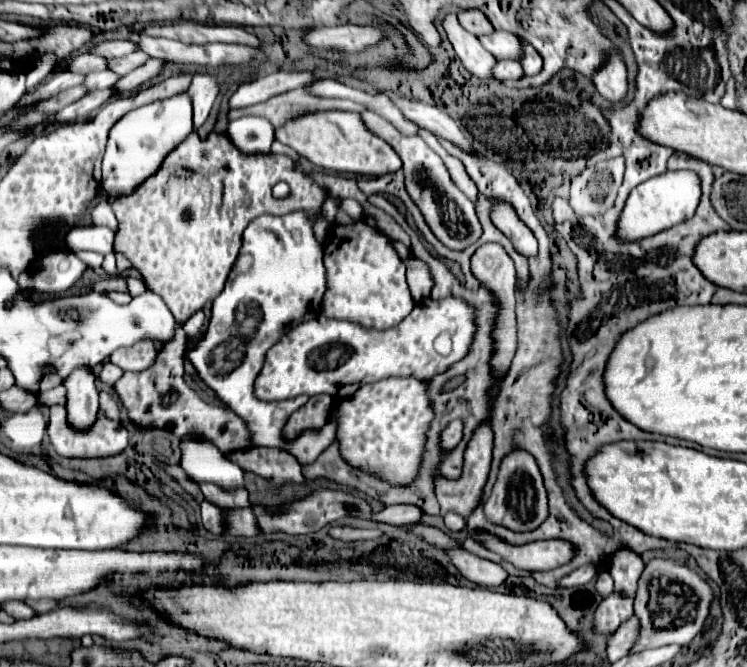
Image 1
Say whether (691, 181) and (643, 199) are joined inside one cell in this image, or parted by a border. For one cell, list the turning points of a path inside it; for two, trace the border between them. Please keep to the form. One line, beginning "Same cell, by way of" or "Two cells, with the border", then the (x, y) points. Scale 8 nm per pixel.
Same cell, by way of (667, 199)

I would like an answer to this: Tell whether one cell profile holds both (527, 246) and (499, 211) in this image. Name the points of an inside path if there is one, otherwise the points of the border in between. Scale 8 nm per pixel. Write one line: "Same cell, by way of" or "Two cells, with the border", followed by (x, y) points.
Same cell, by way of (519, 229)

